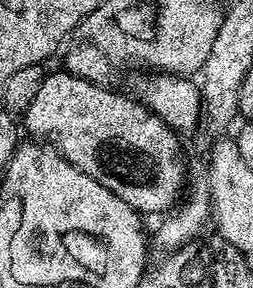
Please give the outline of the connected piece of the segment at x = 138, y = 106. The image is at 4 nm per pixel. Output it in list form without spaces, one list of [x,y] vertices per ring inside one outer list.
[[[46,72],[43,87],[39,87],[31,107],[24,111],[24,128],[26,125],[33,132],[34,138],[48,139],[72,165],[79,167],[79,171],[103,183],[107,191],[119,195],[123,203],[127,203],[138,213],[164,215],[170,212],[182,200],[183,190],[187,185],[187,160],[185,161],[185,153],[181,150],[181,141],[177,138],[180,136],[162,117],[155,116],[148,105],[140,100],[132,101],[131,98],[109,89],[113,87],[88,81],[74,73],[60,72]]]

